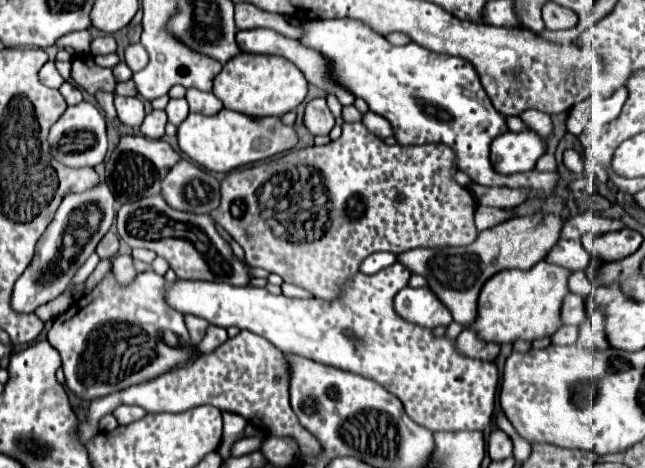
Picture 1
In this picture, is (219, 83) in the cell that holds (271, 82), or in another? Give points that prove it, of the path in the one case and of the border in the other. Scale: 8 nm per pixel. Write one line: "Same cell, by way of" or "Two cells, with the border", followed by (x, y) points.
Same cell, by way of (263, 92)

